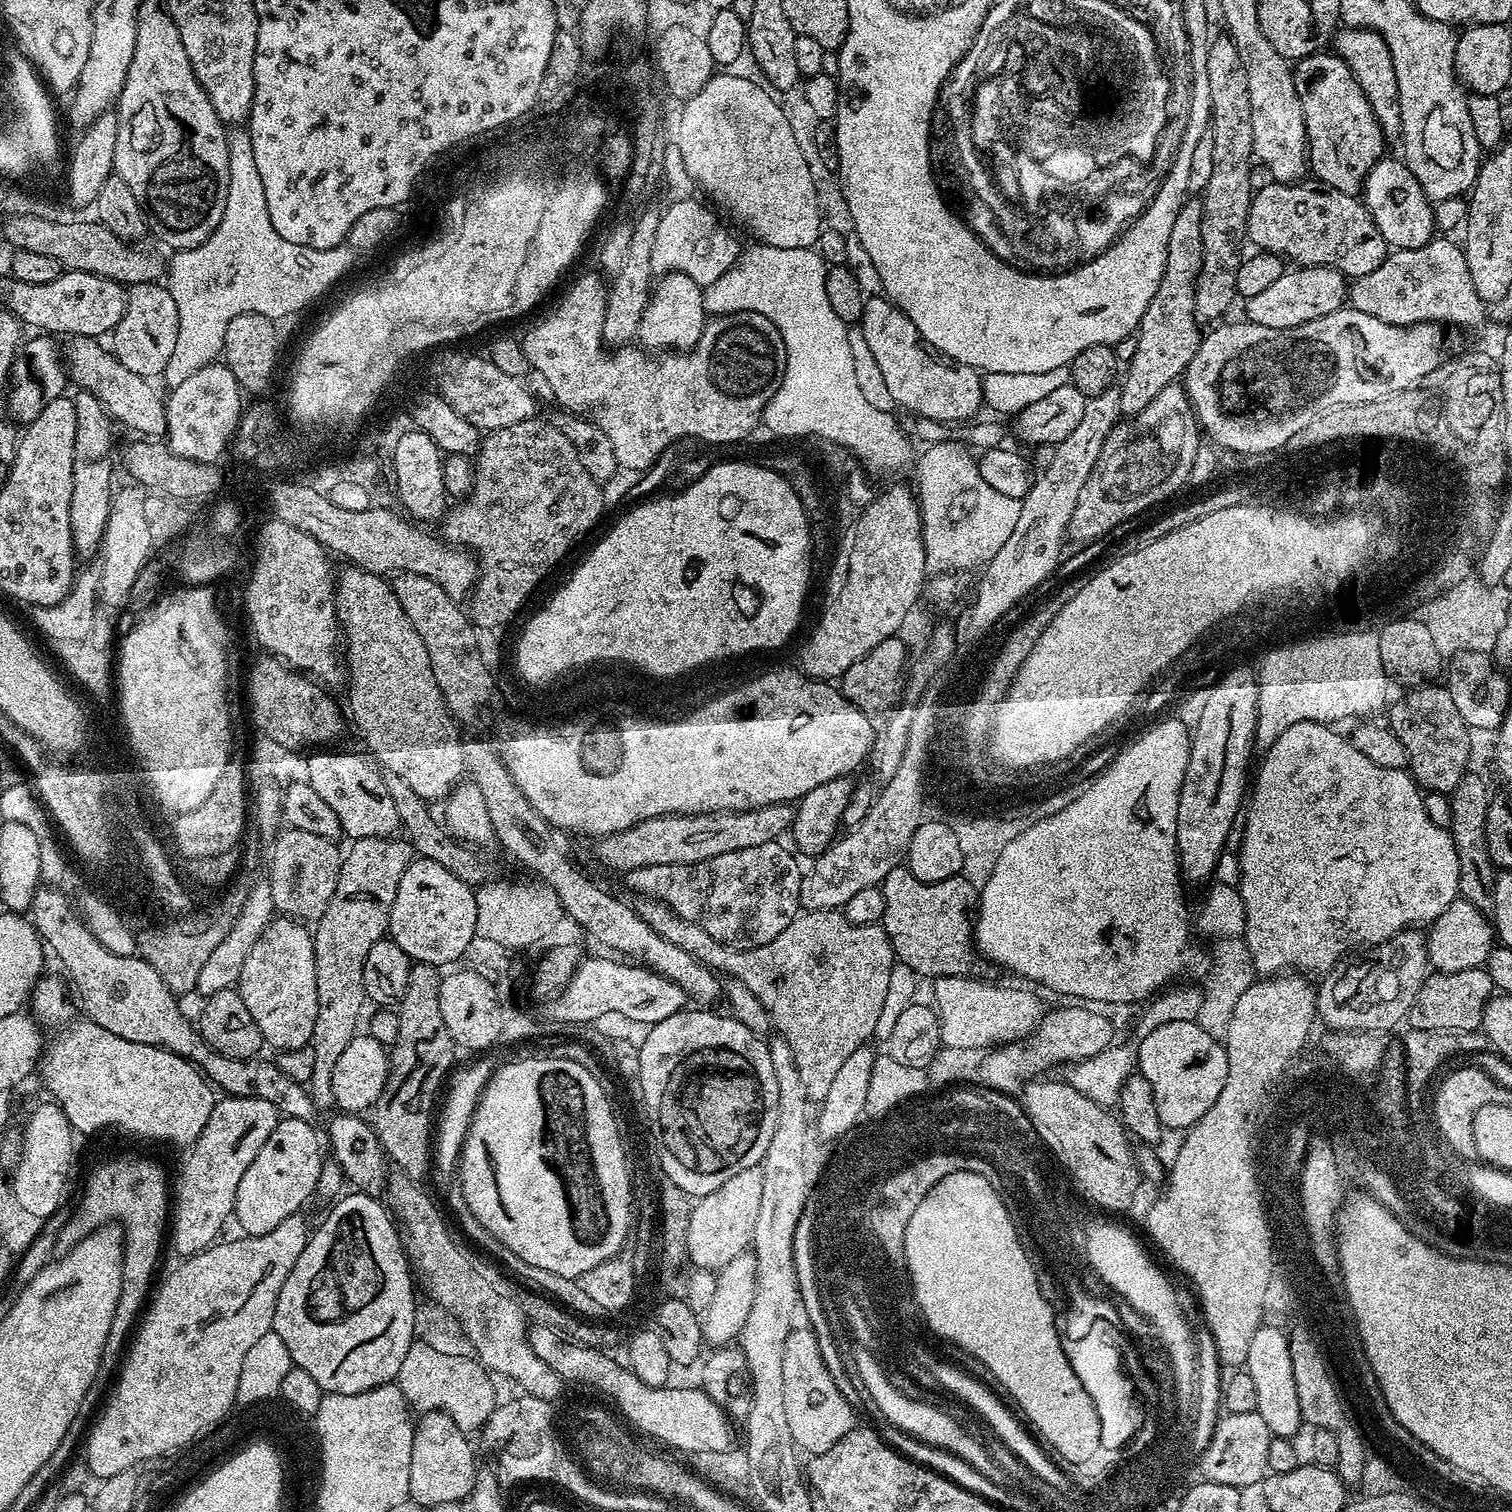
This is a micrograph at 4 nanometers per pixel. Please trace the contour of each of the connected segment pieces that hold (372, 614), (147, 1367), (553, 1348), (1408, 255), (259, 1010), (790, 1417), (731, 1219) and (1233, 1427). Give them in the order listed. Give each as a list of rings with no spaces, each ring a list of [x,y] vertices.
[[[344,566],[346,568],[338,572],[335,577],[336,582],[336,621],[340,624],[342,633],[342,656],[346,661],[346,685],[348,684],[348,706],[347,711],[352,711],[350,720],[356,723],[356,728],[360,731],[360,736],[364,739],[364,744],[369,748],[367,751],[374,757],[375,763],[383,769],[388,769],[403,777],[411,789],[418,794],[421,799],[427,802],[443,801],[448,793],[465,779],[466,773],[464,768],[465,757],[465,741],[460,741],[461,729],[458,727],[457,721],[453,719],[451,712],[448,711],[442,690],[438,686],[438,682],[434,682],[434,670],[430,670],[430,654],[426,654],[426,646],[422,646],[422,638],[418,634],[418,630],[414,630],[414,626],[410,622],[410,618],[406,618],[406,614],[402,610],[402,602],[398,602],[396,592],[392,589],[391,583],[385,577],[376,576],[372,572],[357,566]]]
[[[297,1214],[286,1218],[286,1222],[270,1230],[270,1234],[241,1235],[240,1240],[221,1239],[212,1247],[181,1259],[181,1264],[161,1284],[159,1281],[127,1345],[114,1387],[86,1436],[89,1470],[93,1477],[97,1476],[97,1481],[127,1468],[136,1468],[142,1460],[152,1462],[156,1452],[174,1447],[184,1450],[184,1440],[189,1436],[204,1430],[205,1424],[218,1423],[229,1415],[232,1404],[237,1403],[242,1362],[246,1362],[246,1354],[254,1347],[254,1342],[272,1331],[274,1306],[282,1282],[290,1278],[290,1270],[294,1270],[294,1262],[298,1262],[298,1254],[302,1254],[308,1241],[310,1224],[308,1228],[302,1217]]]
[[[532,1324],[528,1329],[528,1341],[538,1358],[542,1358],[542,1362],[546,1362],[546,1366],[550,1366],[565,1382],[569,1385],[585,1384],[601,1392],[613,1405],[608,1404],[621,1417],[624,1415],[638,1431],[687,1454],[726,1452],[733,1447],[733,1421],[704,1393],[703,1387],[646,1386],[646,1382],[638,1379],[630,1367],[622,1366],[614,1357],[607,1356],[604,1348],[578,1344],[550,1326]]]
[[[1439,238],[1427,240],[1417,248],[1389,251],[1376,270],[1351,281],[1350,304],[1374,318],[1382,318],[1382,322],[1398,326],[1443,322],[1476,328],[1483,322],[1486,311],[1484,300],[1478,298],[1478,290],[1474,290],[1470,280],[1463,247]]]
[[[276,918],[264,929],[262,938],[254,942],[254,950],[246,957],[238,981],[238,991],[250,1018],[254,1018],[265,1045],[280,1052],[307,1048],[312,1043],[314,1018],[318,1018],[318,978],[316,977],[316,955],[312,932],[301,921],[291,918]]]
[[[797,1327],[786,1338],[785,1358],[783,1359],[783,1377],[785,1378],[786,1421],[790,1424],[790,1434],[797,1449],[805,1448],[809,1457],[822,1454],[834,1446],[857,1423],[858,1416],[854,1409],[838,1394],[838,1386],[834,1386],[834,1378],[830,1378],[830,1370],[822,1362],[822,1354],[818,1350],[815,1332],[807,1327]]]
[[[760,1166],[734,1174],[730,1182],[722,1182],[718,1190],[699,1197],[690,1214],[688,1258],[697,1269],[719,1270],[734,1258],[745,1255],[752,1244],[757,1225],[758,1206],[761,1205],[763,1170]]]
[[[1254,1411],[1221,1415],[1216,1421],[1216,1429],[1206,1450],[1199,1456],[1199,1475],[1210,1482],[1222,1482],[1222,1486],[1234,1486],[1241,1490],[1252,1488],[1256,1483],[1257,1487],[1268,1472],[1268,1455],[1272,1439],[1273,1434],[1266,1426],[1262,1414]]]

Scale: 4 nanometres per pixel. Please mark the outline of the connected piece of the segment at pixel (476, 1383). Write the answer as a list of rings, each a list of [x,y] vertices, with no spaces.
[[[423,1340],[413,1341],[402,1362],[396,1385],[402,1390],[409,1407],[415,1411],[422,1414],[431,1411],[446,1412],[459,1429],[465,1434],[472,1434],[474,1430],[483,1429],[498,1403],[493,1377],[475,1357],[448,1351]]]

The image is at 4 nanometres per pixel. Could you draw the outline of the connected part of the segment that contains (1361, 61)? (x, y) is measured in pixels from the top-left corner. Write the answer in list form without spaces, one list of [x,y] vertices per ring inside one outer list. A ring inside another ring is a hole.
[[[1341,27],[1334,36],[1334,51],[1350,66],[1353,78],[1362,86],[1366,102],[1380,123],[1385,141],[1399,141],[1402,136],[1402,102],[1398,102],[1398,78],[1394,78],[1394,58],[1390,58],[1390,46],[1376,32],[1368,28]]]

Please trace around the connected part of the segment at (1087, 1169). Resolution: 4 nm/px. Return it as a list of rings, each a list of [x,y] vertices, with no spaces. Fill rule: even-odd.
[[[1033,1078],[1022,1088],[1022,1112],[1032,1123],[1031,1131],[1036,1131],[1041,1142],[1068,1167],[1077,1190],[1090,1203],[1097,1204],[1092,1206],[1105,1213],[1130,1207],[1142,1185],[1142,1177],[1133,1145],[1128,1145],[1130,1136],[1124,1125],[1109,1109],[1086,1098],[1067,1081],[1044,1079],[1048,1078]]]

